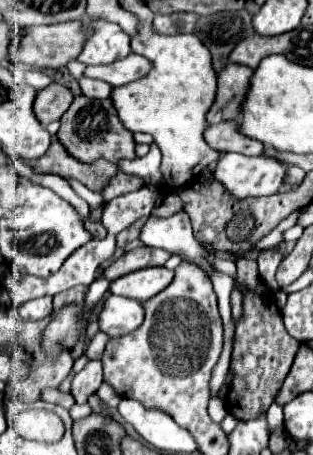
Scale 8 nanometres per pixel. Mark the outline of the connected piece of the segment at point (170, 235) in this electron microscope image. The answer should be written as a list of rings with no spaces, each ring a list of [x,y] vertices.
[[[179,211],[177,215],[167,217],[167,219],[149,217],[147,223],[143,225],[139,239],[149,247],[161,247],[161,249],[167,249],[169,253],[181,251],[187,257],[195,259],[203,269],[211,269],[211,265],[205,261],[207,251],[193,237],[191,221],[185,211]]]

